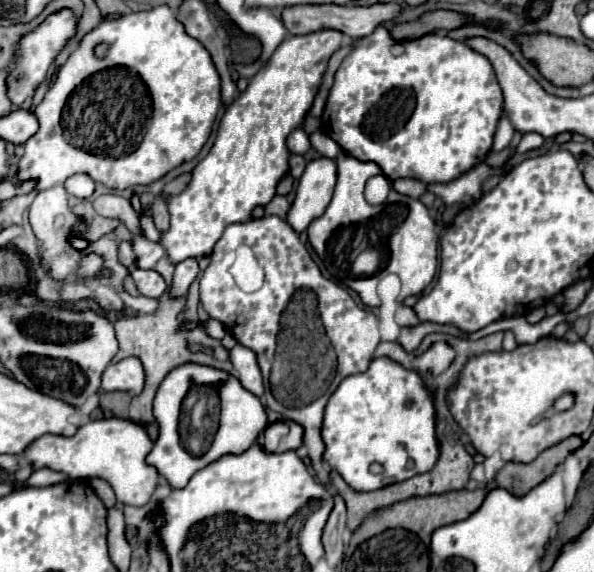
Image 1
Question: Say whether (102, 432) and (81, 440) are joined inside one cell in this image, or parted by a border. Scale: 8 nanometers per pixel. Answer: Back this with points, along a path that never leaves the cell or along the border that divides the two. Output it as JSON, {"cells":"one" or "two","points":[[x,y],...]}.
{"cells":"one","points":[[93,439]]}

